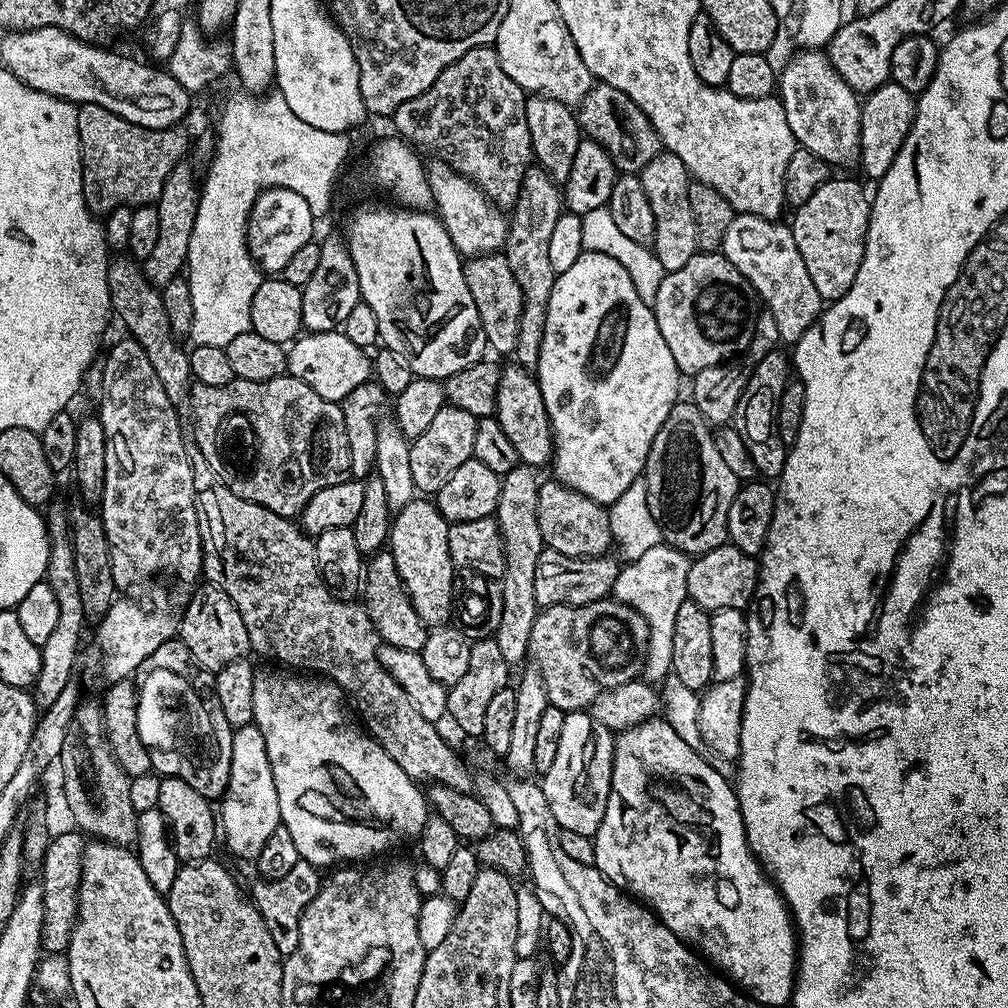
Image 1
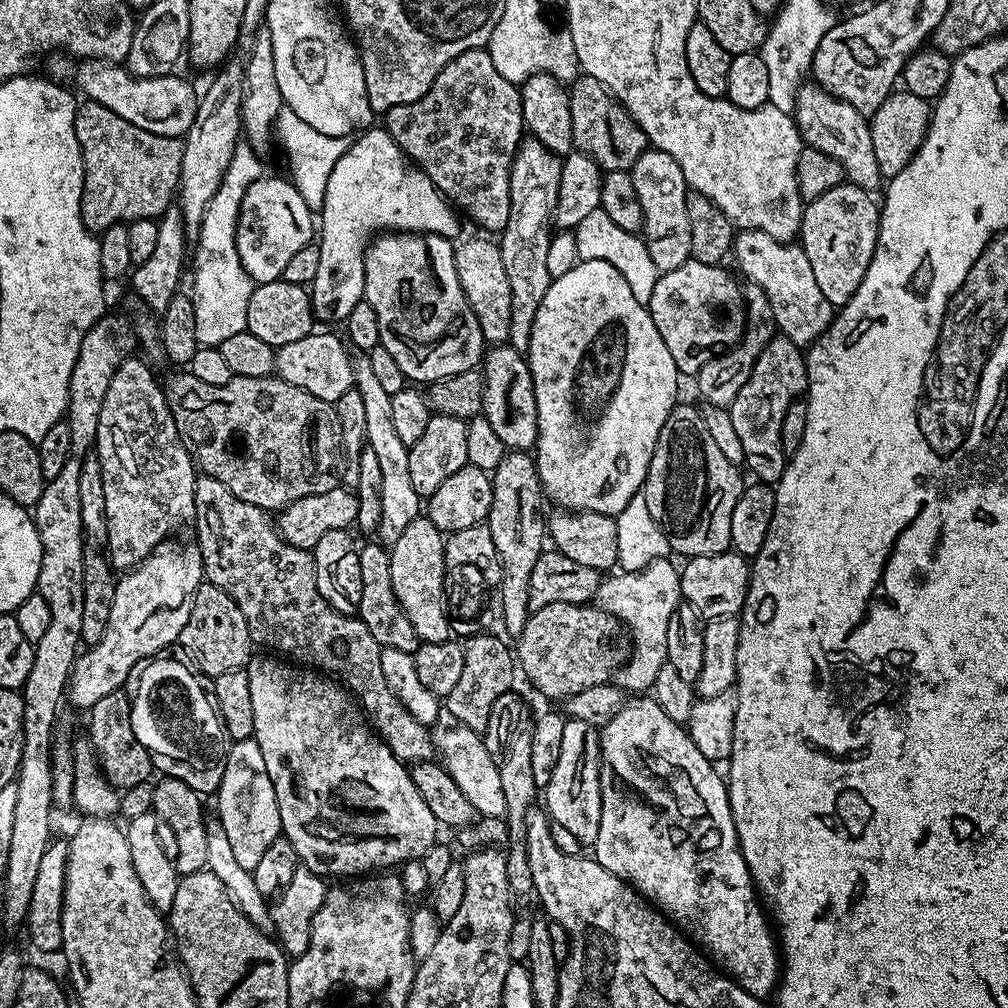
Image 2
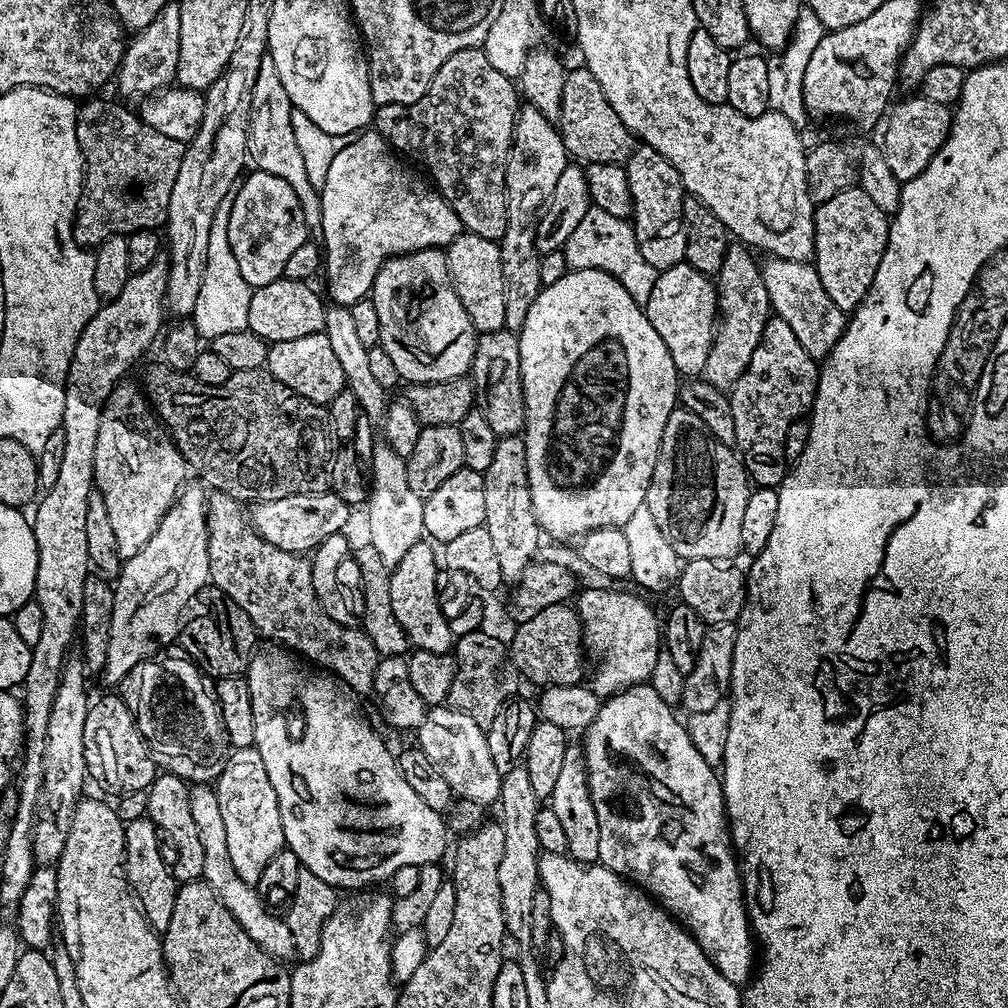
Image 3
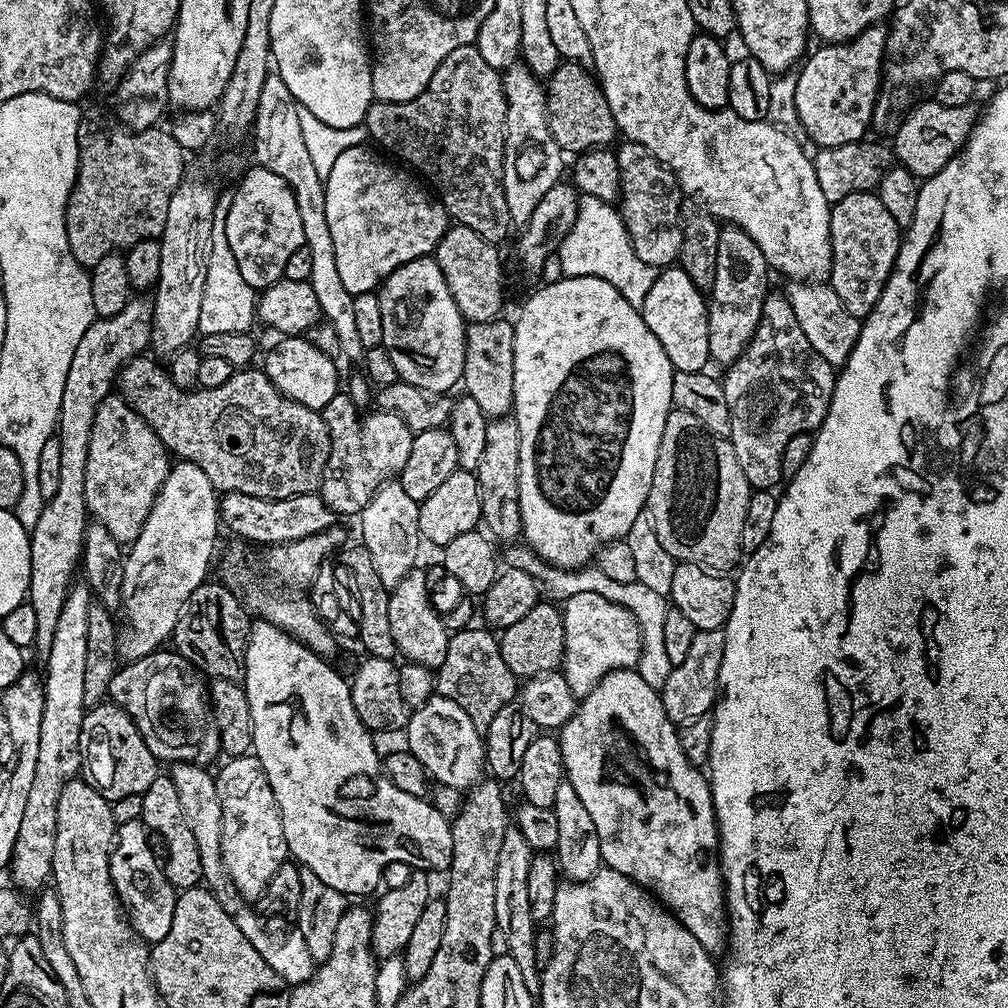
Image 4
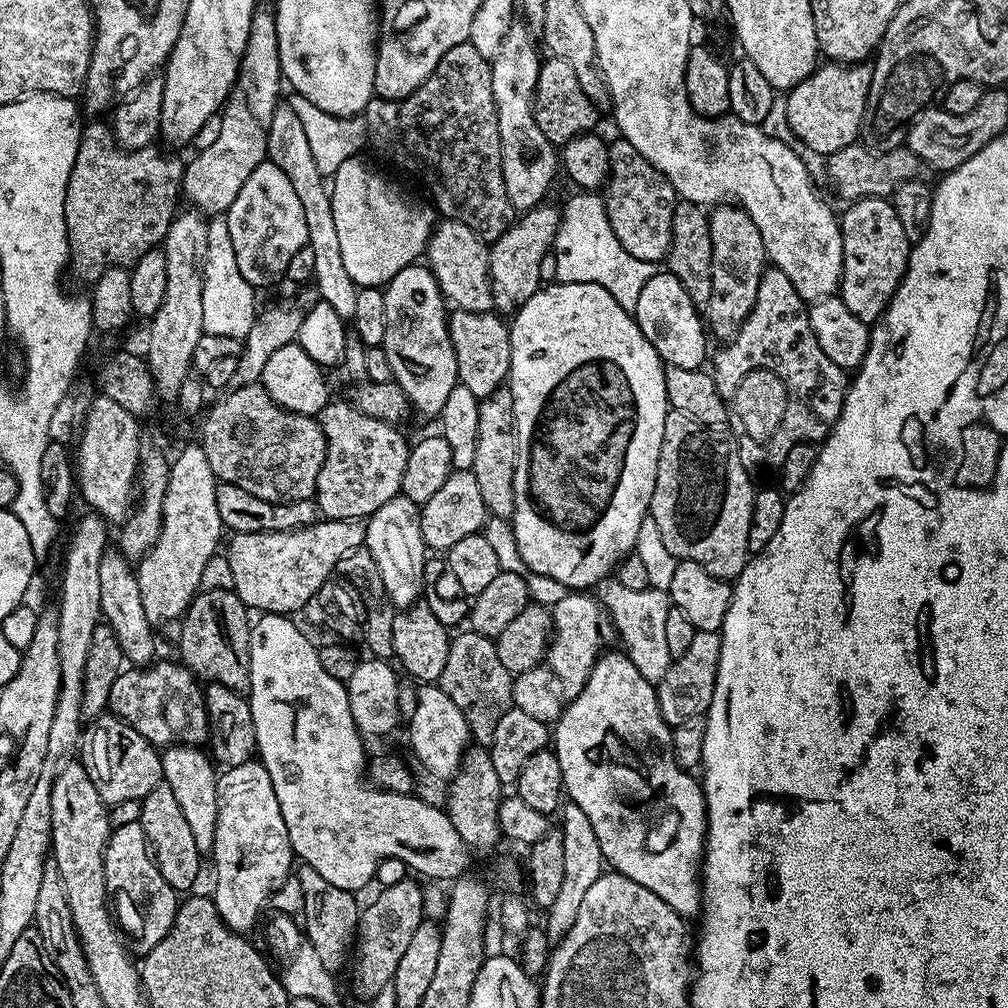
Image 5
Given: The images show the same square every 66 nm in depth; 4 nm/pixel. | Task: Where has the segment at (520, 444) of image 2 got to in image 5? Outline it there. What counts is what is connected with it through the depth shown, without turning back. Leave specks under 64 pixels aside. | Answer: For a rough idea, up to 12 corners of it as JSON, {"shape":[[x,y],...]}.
{"shape":[[453,309],[456,379],[483,398],[509,379],[512,334],[496,312]]}

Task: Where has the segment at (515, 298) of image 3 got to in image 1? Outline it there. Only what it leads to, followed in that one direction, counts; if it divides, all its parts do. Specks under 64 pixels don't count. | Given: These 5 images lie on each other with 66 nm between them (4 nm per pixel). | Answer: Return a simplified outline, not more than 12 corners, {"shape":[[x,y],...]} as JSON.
{"shape":[[529,167],[502,255],[522,290],[515,363],[535,371],[557,274],[557,181]]}

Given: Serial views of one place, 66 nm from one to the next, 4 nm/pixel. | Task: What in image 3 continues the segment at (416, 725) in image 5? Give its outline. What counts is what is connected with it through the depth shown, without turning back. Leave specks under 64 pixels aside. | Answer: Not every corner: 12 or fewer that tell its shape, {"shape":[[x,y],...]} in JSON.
{"shape":[[432,706],[415,743],[459,799],[497,803],[488,733]]}

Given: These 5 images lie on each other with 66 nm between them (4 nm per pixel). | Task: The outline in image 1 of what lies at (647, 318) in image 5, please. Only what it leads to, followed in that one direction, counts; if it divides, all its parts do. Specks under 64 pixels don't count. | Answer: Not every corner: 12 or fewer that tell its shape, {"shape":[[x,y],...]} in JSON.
{"shape":[[719,251],[664,275],[654,311],[678,370],[747,353],[752,283]]}

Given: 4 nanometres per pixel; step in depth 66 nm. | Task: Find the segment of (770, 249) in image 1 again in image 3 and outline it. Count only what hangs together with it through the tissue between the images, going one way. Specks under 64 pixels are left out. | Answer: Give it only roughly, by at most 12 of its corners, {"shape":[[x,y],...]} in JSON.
{"shape":[[811,263],[762,264],[771,311],[817,362],[842,338]]}

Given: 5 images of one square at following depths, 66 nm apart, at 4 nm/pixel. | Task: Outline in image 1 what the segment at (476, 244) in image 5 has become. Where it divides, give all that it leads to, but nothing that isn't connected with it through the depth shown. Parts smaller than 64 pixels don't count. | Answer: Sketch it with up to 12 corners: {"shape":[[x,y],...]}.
{"shape":[[502,254],[463,265],[491,351],[518,344],[522,290]]}

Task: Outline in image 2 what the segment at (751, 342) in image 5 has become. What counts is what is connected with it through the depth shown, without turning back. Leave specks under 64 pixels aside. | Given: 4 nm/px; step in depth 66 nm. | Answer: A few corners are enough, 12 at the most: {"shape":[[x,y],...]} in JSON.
{"shape":[[772,337],[730,405],[744,464],[775,485],[782,418],[805,395],[808,361]]}

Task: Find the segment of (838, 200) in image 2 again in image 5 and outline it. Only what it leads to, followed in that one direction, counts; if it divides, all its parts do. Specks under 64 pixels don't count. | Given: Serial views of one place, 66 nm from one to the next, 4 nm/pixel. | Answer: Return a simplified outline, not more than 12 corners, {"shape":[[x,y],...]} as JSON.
{"shape":[[891,199],[839,217],[840,301],[863,324],[888,309],[910,241]]}

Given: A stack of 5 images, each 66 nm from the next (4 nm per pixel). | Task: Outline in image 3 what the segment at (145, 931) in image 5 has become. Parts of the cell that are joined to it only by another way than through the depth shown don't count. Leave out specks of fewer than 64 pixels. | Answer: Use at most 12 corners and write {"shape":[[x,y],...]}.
{"shape":[[147,815],[124,826],[124,876],[157,930],[178,882]]}

